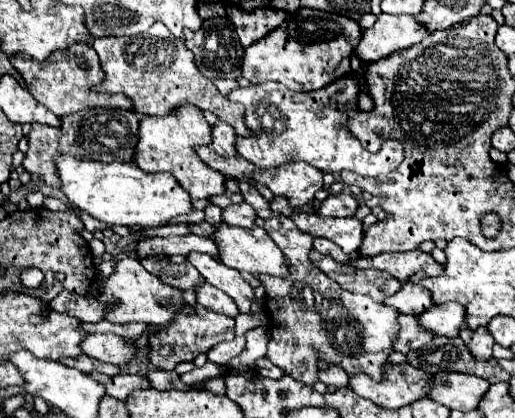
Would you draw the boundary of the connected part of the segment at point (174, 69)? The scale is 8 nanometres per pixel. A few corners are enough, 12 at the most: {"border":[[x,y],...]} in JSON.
{"border":[[96,38],[100,92],[166,116],[184,102],[248,136],[244,106],[178,38]]}

